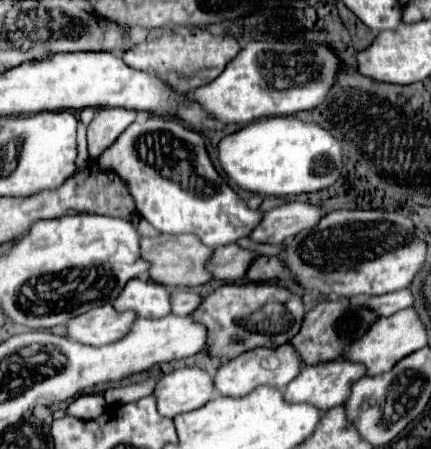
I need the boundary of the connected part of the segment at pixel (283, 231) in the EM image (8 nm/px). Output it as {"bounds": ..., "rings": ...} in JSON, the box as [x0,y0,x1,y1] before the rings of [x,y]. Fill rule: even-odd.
{"bounds":[250,202,322,244],"rings":[[[304,202],[282,204],[262,216],[262,222],[250,232],[254,242],[282,244],[286,238],[298,234],[304,228],[312,228],[322,216],[322,210]]]}

